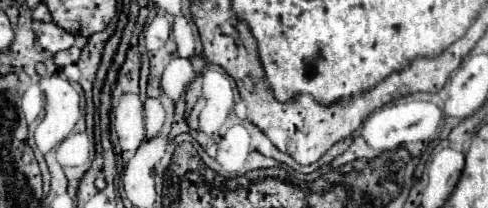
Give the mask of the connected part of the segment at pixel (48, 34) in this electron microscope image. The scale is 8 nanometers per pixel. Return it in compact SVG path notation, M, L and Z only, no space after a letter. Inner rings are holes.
M41 23L37 27L37 43L49 53L59 53L63 49L73 47L75 37L55 23Z

